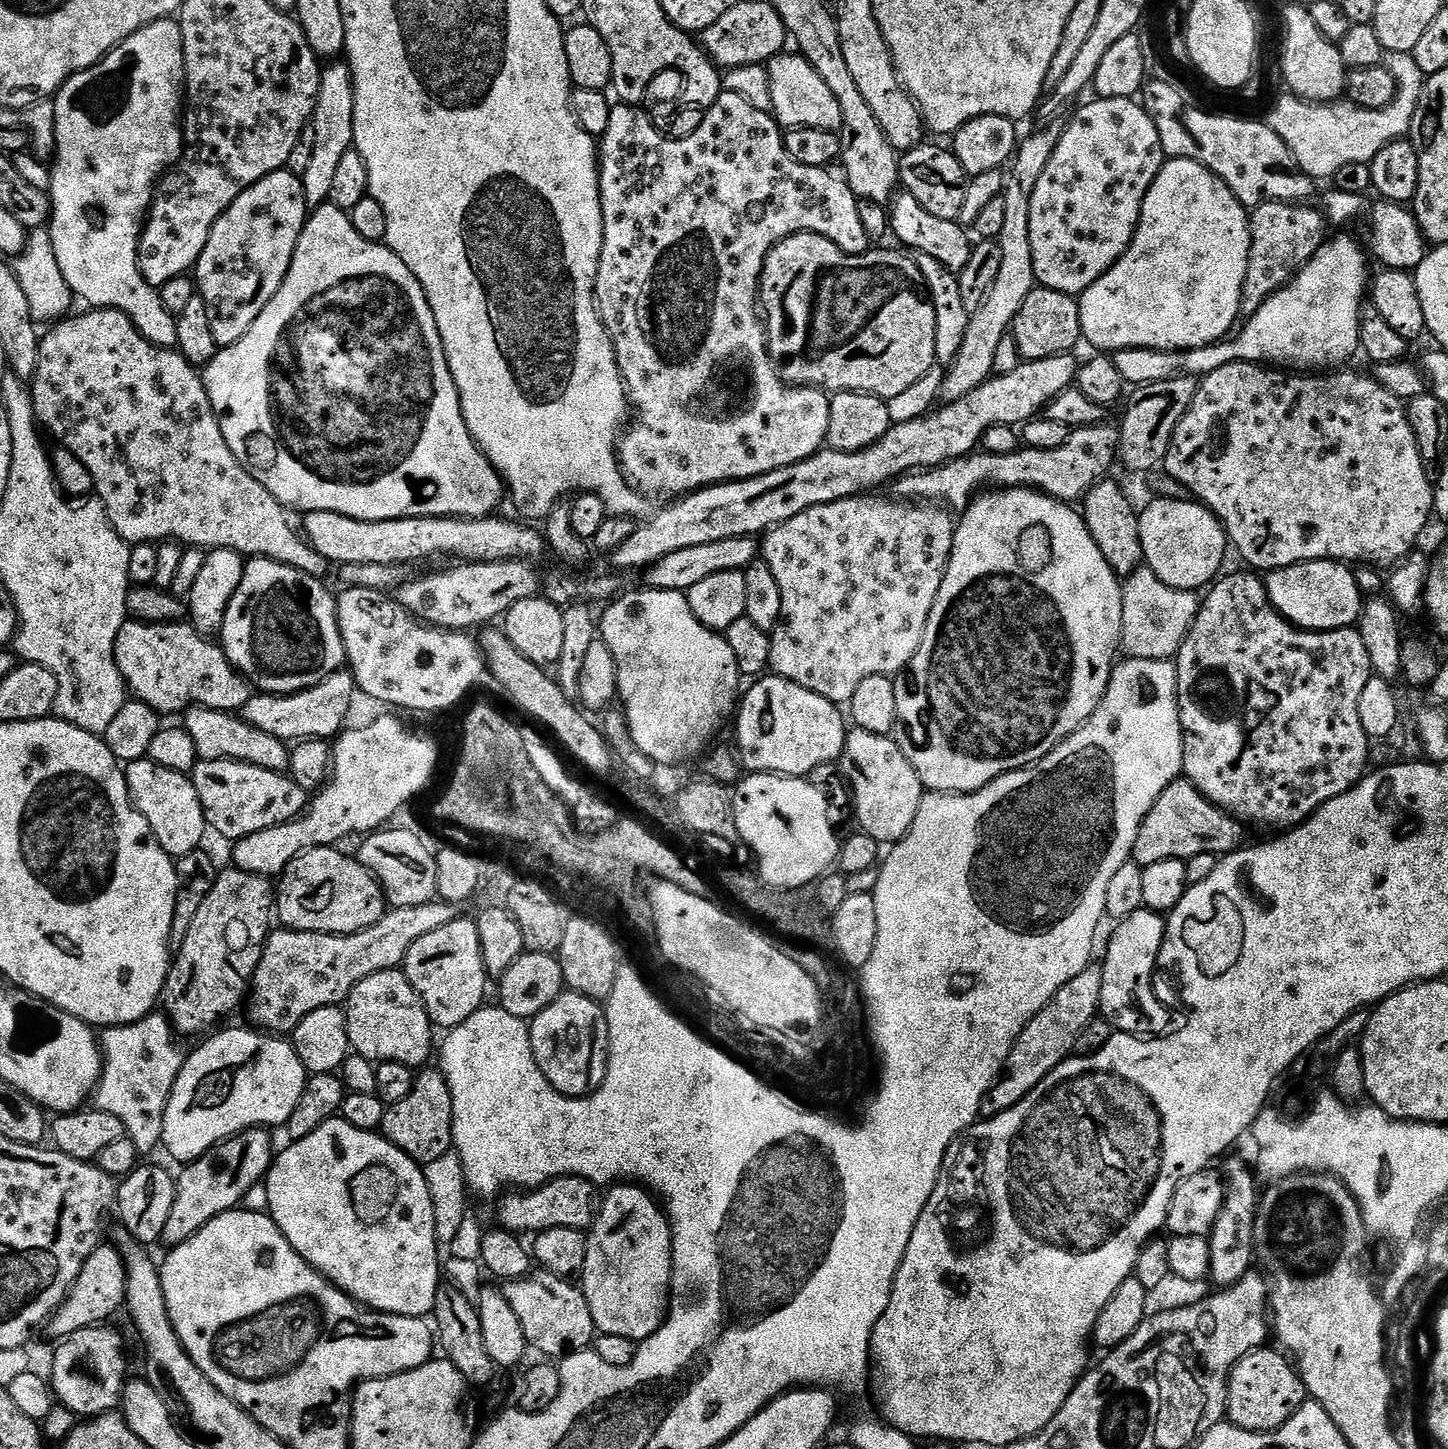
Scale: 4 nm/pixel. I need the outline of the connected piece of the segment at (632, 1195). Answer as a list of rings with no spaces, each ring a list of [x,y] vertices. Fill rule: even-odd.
[[[624,1182],[619,1186],[609,1187],[607,1192],[608,1197],[600,1200],[600,1211],[596,1213],[596,1220],[587,1233],[582,1291],[600,1332],[622,1334],[622,1338],[639,1342],[654,1335],[664,1323],[670,1308],[672,1227],[668,1224],[668,1217],[662,1211],[661,1205],[643,1187]]]

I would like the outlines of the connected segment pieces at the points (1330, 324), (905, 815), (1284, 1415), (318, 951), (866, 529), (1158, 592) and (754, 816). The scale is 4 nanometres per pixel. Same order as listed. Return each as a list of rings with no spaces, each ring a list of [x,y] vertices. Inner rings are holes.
[[[1336,236],[1333,240],[1331,237],[1300,267],[1299,272],[1286,287],[1279,288],[1275,294],[1268,297],[1267,302],[1253,316],[1247,317],[1248,325],[1244,329],[1241,327],[1227,342],[1217,342],[1207,348],[1190,348],[1187,352],[1156,352],[1153,348],[1123,348],[1112,356],[1114,366],[1118,366],[1118,374],[1122,374],[1124,383],[1128,386],[1162,382],[1181,373],[1193,378],[1203,378],[1222,366],[1241,362],[1275,366],[1280,370],[1299,370],[1304,374],[1339,369],[1347,365],[1344,363],[1355,352],[1361,351],[1360,318],[1366,304],[1366,293],[1370,288],[1368,260],[1370,261],[1370,256],[1365,245],[1363,248],[1354,237]]]
[[[861,728],[849,731],[838,767],[848,779],[850,804],[853,809],[856,807],[854,820],[860,823],[858,828],[861,833],[876,840],[880,846],[891,846],[912,829],[926,789],[891,735],[870,734]]]
[[[1265,1346],[1246,1354],[1228,1376],[1227,1419],[1251,1432],[1272,1432],[1280,1428],[1306,1399],[1304,1381],[1293,1361],[1283,1351],[1271,1352],[1270,1349]]]
[[[435,899],[422,906],[402,906],[385,911],[384,917],[374,922],[374,926],[349,936],[298,932],[283,926],[277,927],[277,932],[276,929],[269,931],[264,956],[252,975],[250,995],[246,1000],[251,1023],[269,1034],[295,1032],[298,1022],[302,1022],[306,1014],[319,1008],[343,1005],[362,978],[382,970],[399,969],[410,946],[414,946],[418,938],[438,930],[438,926],[446,926],[446,922],[457,919],[457,916],[457,905]]]
[[[861,494],[829,504],[810,506],[810,510],[802,510],[800,514],[794,514],[794,518],[782,522],[777,528],[768,529],[762,536],[762,559],[770,566],[778,582],[778,590],[782,590],[780,623],[770,633],[772,645],[768,668],[775,675],[786,678],[814,694],[822,694],[822,698],[837,706],[851,702],[858,682],[875,676],[895,677],[907,669],[909,662],[916,657],[916,651],[922,642],[922,634],[926,634],[926,622],[930,618],[930,610],[934,610],[934,602],[938,598],[938,590],[942,590],[942,578],[950,562],[952,543],[956,537],[953,513],[947,507],[937,506],[932,502],[891,499],[883,500],[880,494]]]
[[[1146,566],[1134,570],[1119,589],[1122,594],[1122,630],[1119,643],[1131,658],[1154,658],[1172,660],[1180,653],[1180,644],[1186,638],[1190,626],[1200,609],[1201,597],[1196,592],[1187,592],[1166,586],[1154,570]]]
[[[771,772],[748,774],[735,785],[732,813],[742,844],[756,855],[760,867],[759,879],[773,890],[804,890],[807,884],[819,881],[837,863],[841,841],[836,840],[837,829],[827,817],[829,797],[824,797],[811,779],[782,776]]]

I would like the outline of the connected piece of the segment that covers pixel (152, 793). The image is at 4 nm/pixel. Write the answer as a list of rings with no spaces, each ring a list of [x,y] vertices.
[[[145,758],[131,761],[126,775],[132,805],[139,810],[142,818],[146,818],[146,822],[150,822],[150,830],[154,830],[162,850],[179,858],[203,845],[200,843],[204,840],[204,832],[209,831],[208,822],[204,819],[198,790],[194,790],[191,779],[185,773],[166,770],[166,766],[158,766],[153,760]]]

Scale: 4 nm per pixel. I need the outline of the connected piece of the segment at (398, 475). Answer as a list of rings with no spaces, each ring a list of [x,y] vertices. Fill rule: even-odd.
[[[331,202],[315,209],[304,223],[290,270],[278,294],[270,298],[266,310],[258,314],[250,330],[237,344],[217,351],[216,357],[203,369],[202,379],[212,408],[220,420],[226,446],[234,450],[244,469],[262,482],[262,486],[266,486],[266,490],[270,490],[270,494],[274,494],[285,509],[301,508],[304,514],[337,512],[359,520],[397,520],[411,516],[458,516],[478,520],[481,516],[493,515],[500,499],[503,496],[505,499],[505,481],[484,457],[464,421],[460,395],[446,362],[442,338],[418,278],[414,278],[410,266],[406,266],[406,262],[402,262],[402,258],[398,258],[398,254],[391,252],[383,243],[362,238],[362,234],[354,230],[351,215],[343,208],[334,207]]]

